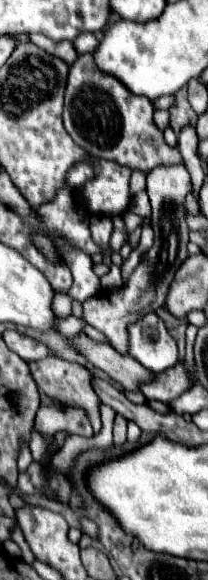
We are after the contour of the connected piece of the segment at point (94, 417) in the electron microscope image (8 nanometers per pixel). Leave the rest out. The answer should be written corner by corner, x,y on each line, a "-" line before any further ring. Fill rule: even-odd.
48,357
30,361
28,367
38,389
42,389
56,403
84,407
92,421
94,433
100,431
100,399
96,399
96,393
92,391
92,375
82,365
64,361
60,357

